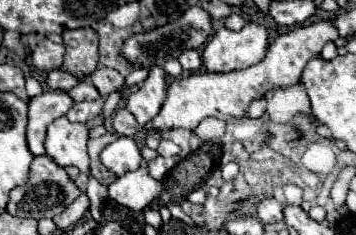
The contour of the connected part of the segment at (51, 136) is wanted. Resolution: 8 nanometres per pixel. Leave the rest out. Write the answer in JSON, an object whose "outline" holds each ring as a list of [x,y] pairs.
{"outline":[[[59,117],[47,127],[47,157],[51,157],[59,167],[75,165],[89,175],[87,139],[89,135],[83,123],[69,123],[67,117]]]}

